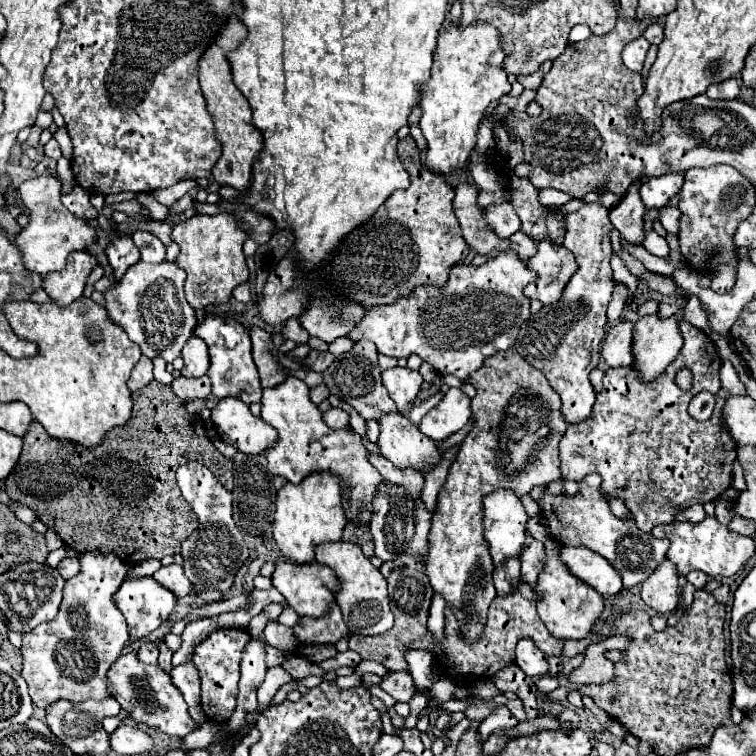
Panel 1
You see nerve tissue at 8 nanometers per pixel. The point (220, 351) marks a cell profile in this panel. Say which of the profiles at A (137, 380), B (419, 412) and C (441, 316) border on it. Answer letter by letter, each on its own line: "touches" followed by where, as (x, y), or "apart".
A: apart
B: apart
C: apart

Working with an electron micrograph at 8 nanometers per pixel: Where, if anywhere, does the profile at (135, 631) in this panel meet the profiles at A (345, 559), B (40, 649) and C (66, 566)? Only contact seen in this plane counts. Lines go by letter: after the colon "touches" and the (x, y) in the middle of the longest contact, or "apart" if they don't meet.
A: apart
B: touches (120, 610)
C: apart

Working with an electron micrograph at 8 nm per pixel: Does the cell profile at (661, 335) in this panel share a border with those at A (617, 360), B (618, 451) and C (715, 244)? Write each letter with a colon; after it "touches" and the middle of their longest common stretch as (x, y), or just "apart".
A: touches (632, 344)
B: touches (668, 365)
C: apart

